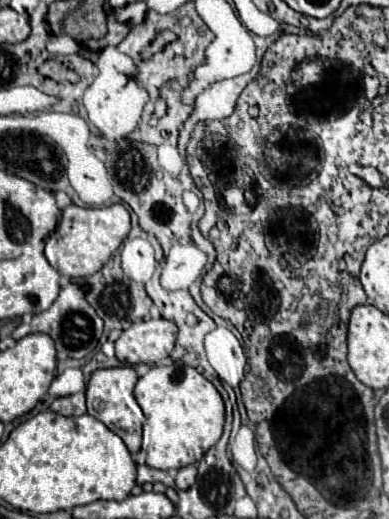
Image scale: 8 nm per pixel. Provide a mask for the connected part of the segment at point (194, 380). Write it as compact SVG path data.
M154 365L134 387L134 397L146 418L142 444L146 465L160 471L182 469L204 457L220 439L224 425L224 401L216 387L194 367Z

